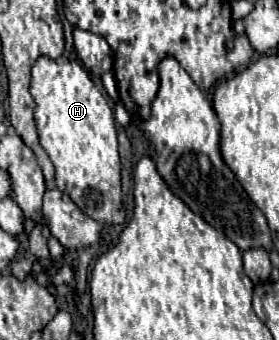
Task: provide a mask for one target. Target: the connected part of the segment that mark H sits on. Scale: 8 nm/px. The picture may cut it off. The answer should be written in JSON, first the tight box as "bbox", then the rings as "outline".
{"bbox":[30,56,124,224],"outline":[[[42,56],[32,66],[30,94],[36,100],[34,122],[40,144],[56,168],[56,180],[48,182],[48,186],[66,192],[96,222],[122,224],[124,212],[114,112],[100,88],[90,80],[86,68],[65,56],[55,60]]]}

